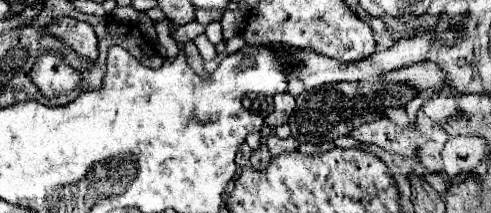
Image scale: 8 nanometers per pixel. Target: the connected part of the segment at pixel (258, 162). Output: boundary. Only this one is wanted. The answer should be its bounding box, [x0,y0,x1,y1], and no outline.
[250,142,270,170]

